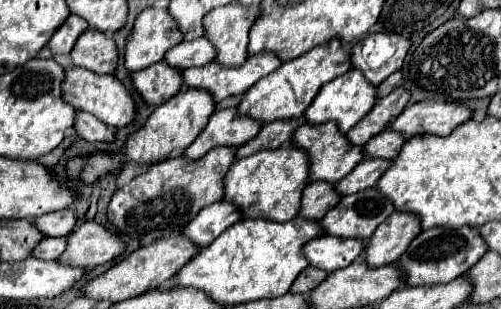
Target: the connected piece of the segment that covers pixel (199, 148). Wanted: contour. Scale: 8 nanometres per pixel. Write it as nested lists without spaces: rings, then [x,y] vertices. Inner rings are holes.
[[[235,108],[219,110],[213,114],[207,122],[207,126],[201,130],[201,134],[195,138],[195,142],[185,150],[185,158],[197,160],[205,156],[215,146],[231,146],[237,148],[245,142],[249,142],[261,128],[261,124],[255,124],[255,120],[245,120],[235,116]]]

